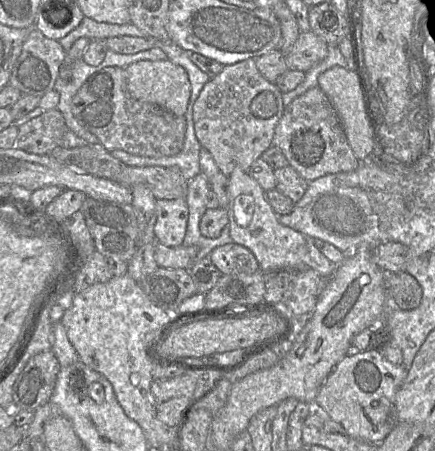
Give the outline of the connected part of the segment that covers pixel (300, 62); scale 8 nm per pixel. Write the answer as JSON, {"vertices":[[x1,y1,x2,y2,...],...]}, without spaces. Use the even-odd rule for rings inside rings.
{"vertices":[[311,30,300,32,291,51,285,56,288,70,306,72,318,65,328,53,328,44]]}

